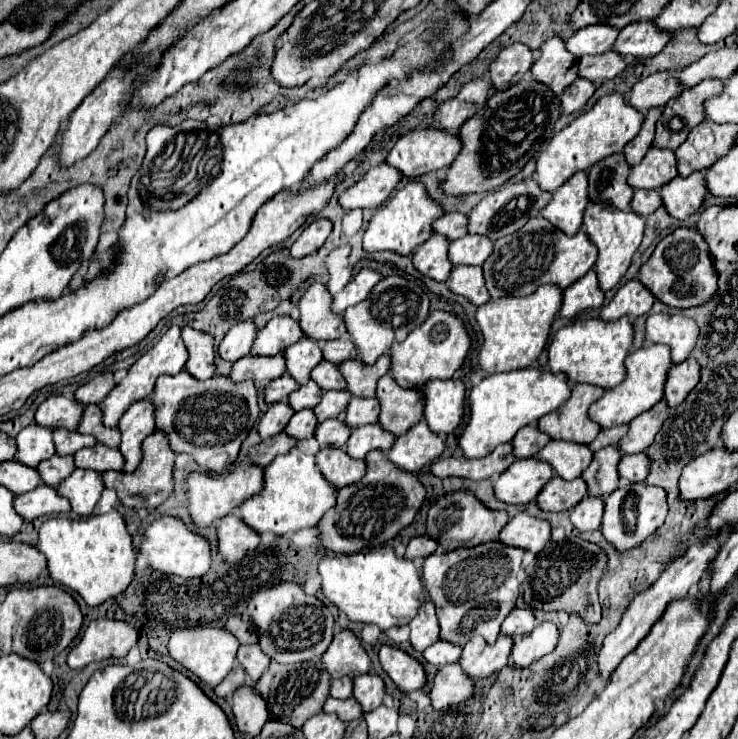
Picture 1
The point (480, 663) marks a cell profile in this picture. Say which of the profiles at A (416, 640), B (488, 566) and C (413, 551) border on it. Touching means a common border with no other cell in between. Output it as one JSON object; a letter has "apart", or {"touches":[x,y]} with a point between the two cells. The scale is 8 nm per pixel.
{"A":"apart","B":{"touches":[483,639]},"C":"apart"}

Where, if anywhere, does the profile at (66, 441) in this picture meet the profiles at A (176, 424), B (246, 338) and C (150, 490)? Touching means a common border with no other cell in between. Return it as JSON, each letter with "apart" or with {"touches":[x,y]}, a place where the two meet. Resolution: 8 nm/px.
{"A":"apart","B":"apart","C":"apart"}

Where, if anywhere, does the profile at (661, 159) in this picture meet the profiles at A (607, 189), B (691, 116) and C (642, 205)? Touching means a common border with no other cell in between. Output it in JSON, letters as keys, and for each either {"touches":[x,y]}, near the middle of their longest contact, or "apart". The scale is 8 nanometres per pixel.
{"A":{"touches":[627,178]},"B":{"touches":[663,148]},"C":{"touches":[646,189]}}

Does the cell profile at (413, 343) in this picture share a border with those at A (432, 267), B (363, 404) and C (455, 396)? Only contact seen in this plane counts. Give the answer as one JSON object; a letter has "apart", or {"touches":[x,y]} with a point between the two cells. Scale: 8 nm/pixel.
{"A":"apart","B":"apart","C":{"touches":[437,379]}}

